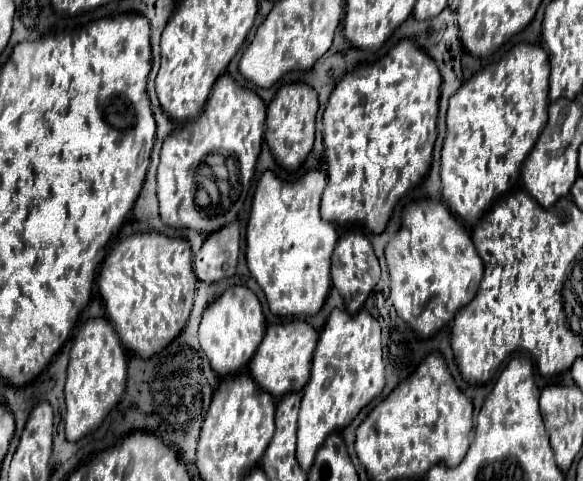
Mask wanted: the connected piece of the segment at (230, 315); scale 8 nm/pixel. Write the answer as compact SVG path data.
M236 285L226 289L206 307L200 321L200 345L208 355L212 369L216 369L220 377L228 377L240 373L250 363L262 341L264 329L264 313L258 297L248 287Z

